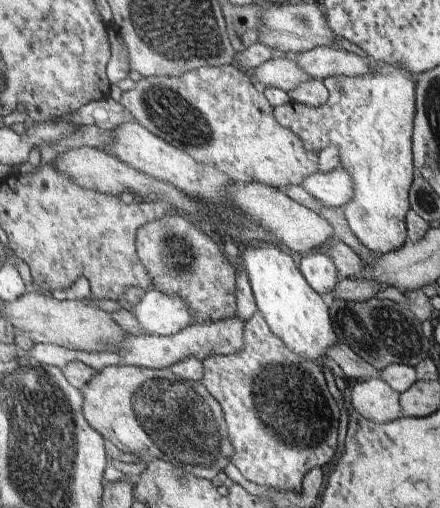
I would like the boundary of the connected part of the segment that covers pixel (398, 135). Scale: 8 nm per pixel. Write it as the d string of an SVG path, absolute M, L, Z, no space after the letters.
M379 62L378 66L375 66L367 74L357 74L355 76L330 76L324 80L326 87L330 90L330 99L326 105L320 107L307 106L301 103L289 103L285 106L278 106L274 109L275 118L279 124L282 124L285 128L290 128L301 140L304 141L304 147L309 152L321 152L330 146L336 148L338 154L338 161L340 167L350 176L352 181L352 197L348 200L342 209L342 213L347 220L349 230L353 233L353 236L373 254L387 254L388 252L393 253L393 249L400 249L407 237L406 231L406 215L408 214L407 209L410 207L410 203L407 203L407 189L409 189L409 183L411 183L411 177L413 176L413 81L412 77L409 77L409 73L398 66L397 64L391 64L386 62Z

